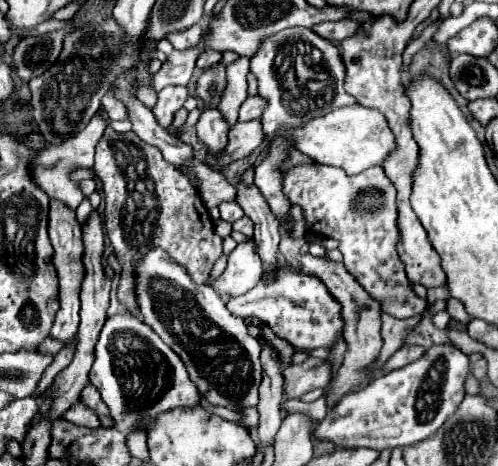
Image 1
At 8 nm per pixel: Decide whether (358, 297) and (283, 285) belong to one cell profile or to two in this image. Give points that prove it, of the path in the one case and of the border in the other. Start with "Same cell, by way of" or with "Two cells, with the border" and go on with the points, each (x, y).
Two cells, with the border (281, 257), (284, 257), (288, 264), (300, 269), (304, 274), (317, 276), (326, 285), (328, 292), (341, 304), (345, 322), (343, 339)

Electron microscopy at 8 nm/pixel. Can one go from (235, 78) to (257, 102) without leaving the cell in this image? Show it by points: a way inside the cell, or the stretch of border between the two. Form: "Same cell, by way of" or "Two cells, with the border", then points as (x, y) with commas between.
Two cells, with the border (238, 122), (237, 119), (240, 106), (242, 105), (242, 102), (244, 102), (244, 100), (246, 100), (246, 98), (249, 97)

